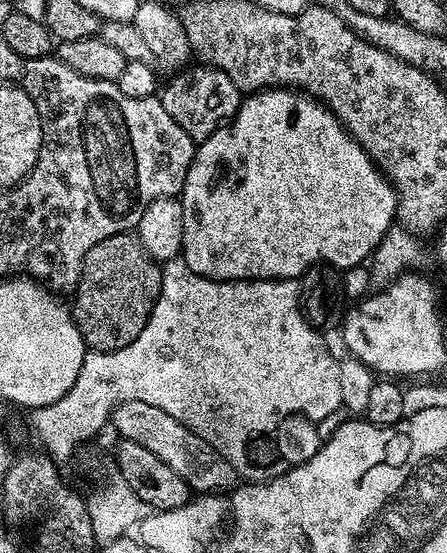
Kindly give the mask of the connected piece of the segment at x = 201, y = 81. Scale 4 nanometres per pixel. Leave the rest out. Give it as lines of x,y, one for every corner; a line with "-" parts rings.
207,64
195,65
173,73
169,77
172,79
165,86
163,83
164,94
161,93
159,99
166,112
170,112
173,120
190,135
193,143
199,144
205,142
219,126
225,125
231,119
240,107
242,91
234,84
234,80
230,80
230,76
226,76
226,72

